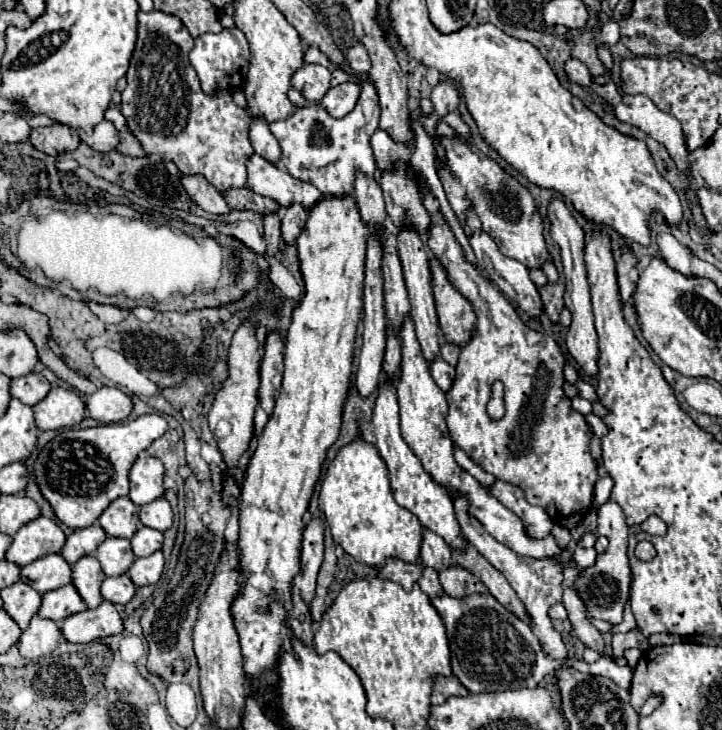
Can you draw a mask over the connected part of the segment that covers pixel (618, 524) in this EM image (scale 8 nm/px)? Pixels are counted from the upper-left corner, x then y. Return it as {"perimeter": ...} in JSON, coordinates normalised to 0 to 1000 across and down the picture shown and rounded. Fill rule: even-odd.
{"perimeter":[[[846,685],[830,696],[830,732],[838,732],[843,737],[843,748],[838,756],[827,759],[821,775],[807,778],[802,784],[802,792],[796,792],[796,808],[802,808],[802,819],[807,819],[807,827],[813,830],[813,841],[819,847],[830,847],[843,855],[857,855],[863,849],[863,833],[871,825],[877,784],[868,764],[866,704]]]}

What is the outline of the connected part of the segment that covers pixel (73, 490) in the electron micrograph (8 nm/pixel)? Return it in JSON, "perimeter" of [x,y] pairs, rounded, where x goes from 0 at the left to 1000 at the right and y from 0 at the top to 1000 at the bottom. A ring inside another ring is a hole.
{"perimeter":[[[198,567],[184,578],[87,589],[57,616],[48,633],[51,663],[87,718],[120,723],[137,712],[137,704],[159,682],[179,677],[179,644],[184,633],[193,619],[204,616],[229,592],[231,578],[220,567]]]}

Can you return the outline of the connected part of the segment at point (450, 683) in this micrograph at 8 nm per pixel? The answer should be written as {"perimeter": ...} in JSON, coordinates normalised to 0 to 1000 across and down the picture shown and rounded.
{"perimeter":[[[608,926],[605,934],[602,934],[602,940],[600,940],[597,962],[600,964],[614,964],[614,962],[619,962],[619,956],[625,956],[625,953],[641,953],[641,951],[650,951],[650,948],[636,937],[636,932],[630,926],[625,926],[625,929]]]}

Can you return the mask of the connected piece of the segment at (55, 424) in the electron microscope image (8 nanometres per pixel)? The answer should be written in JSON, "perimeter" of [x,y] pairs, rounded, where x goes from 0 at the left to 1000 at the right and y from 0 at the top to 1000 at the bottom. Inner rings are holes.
{"perimeter":[[[73,532],[65,545],[48,553],[48,578],[54,589],[84,589],[109,581],[118,573],[118,548],[101,534]]]}

